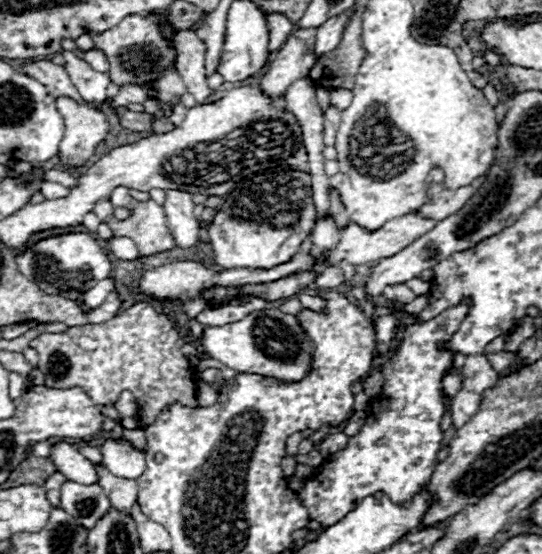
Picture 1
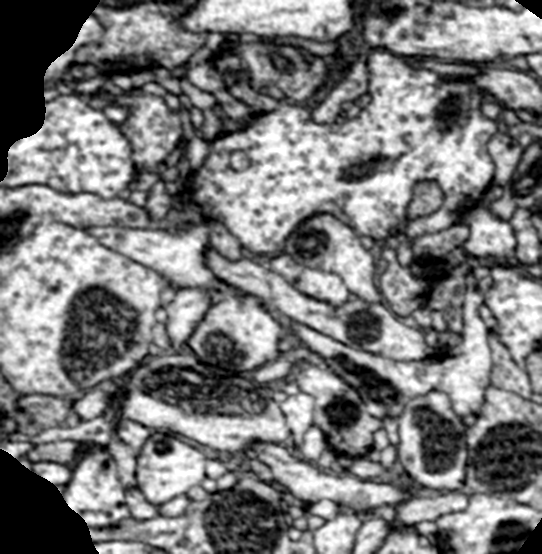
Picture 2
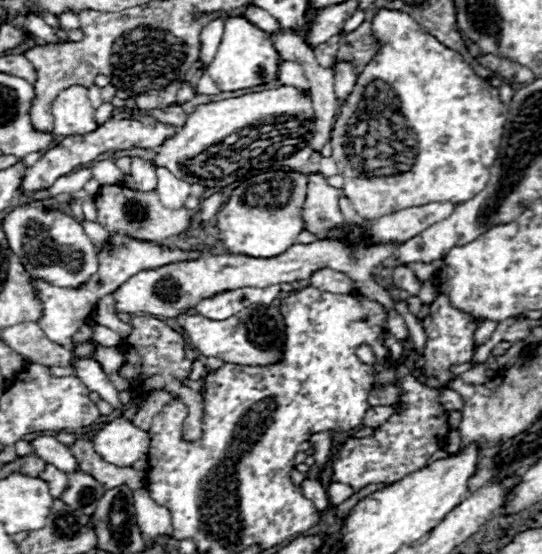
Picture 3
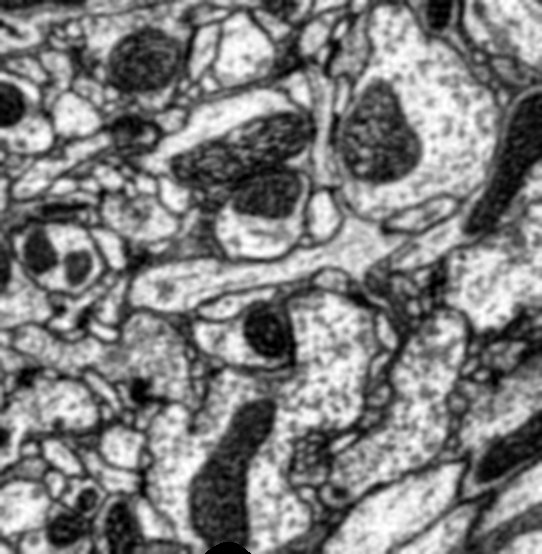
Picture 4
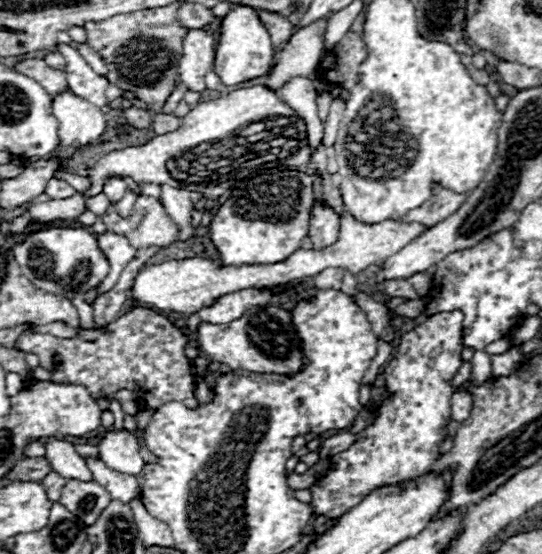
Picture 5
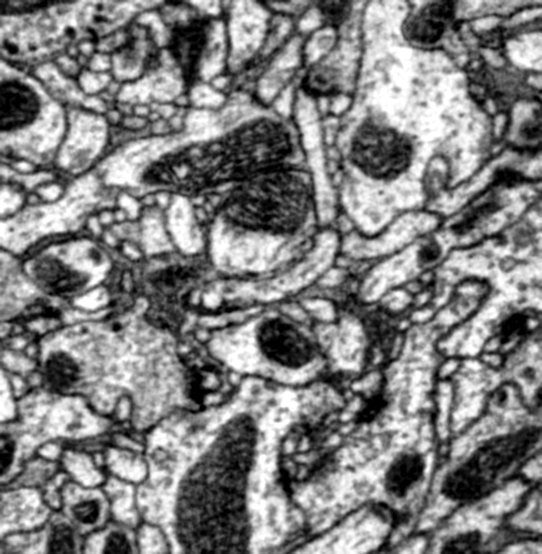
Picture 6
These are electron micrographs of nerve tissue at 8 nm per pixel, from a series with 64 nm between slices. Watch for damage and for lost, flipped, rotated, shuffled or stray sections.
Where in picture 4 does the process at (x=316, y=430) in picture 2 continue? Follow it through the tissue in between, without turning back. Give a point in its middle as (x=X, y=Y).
(x=145, y=185)

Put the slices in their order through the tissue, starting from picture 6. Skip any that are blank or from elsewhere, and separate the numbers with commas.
6, 1, 5, 4, 3, 2

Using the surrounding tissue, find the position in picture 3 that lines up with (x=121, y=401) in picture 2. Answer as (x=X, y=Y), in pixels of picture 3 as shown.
(x=321, y=89)

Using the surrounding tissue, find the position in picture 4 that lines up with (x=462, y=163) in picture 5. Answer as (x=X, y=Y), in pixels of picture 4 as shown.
(x=462, y=163)

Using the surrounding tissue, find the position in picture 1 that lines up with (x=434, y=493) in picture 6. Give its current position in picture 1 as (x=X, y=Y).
(x=434, y=493)

